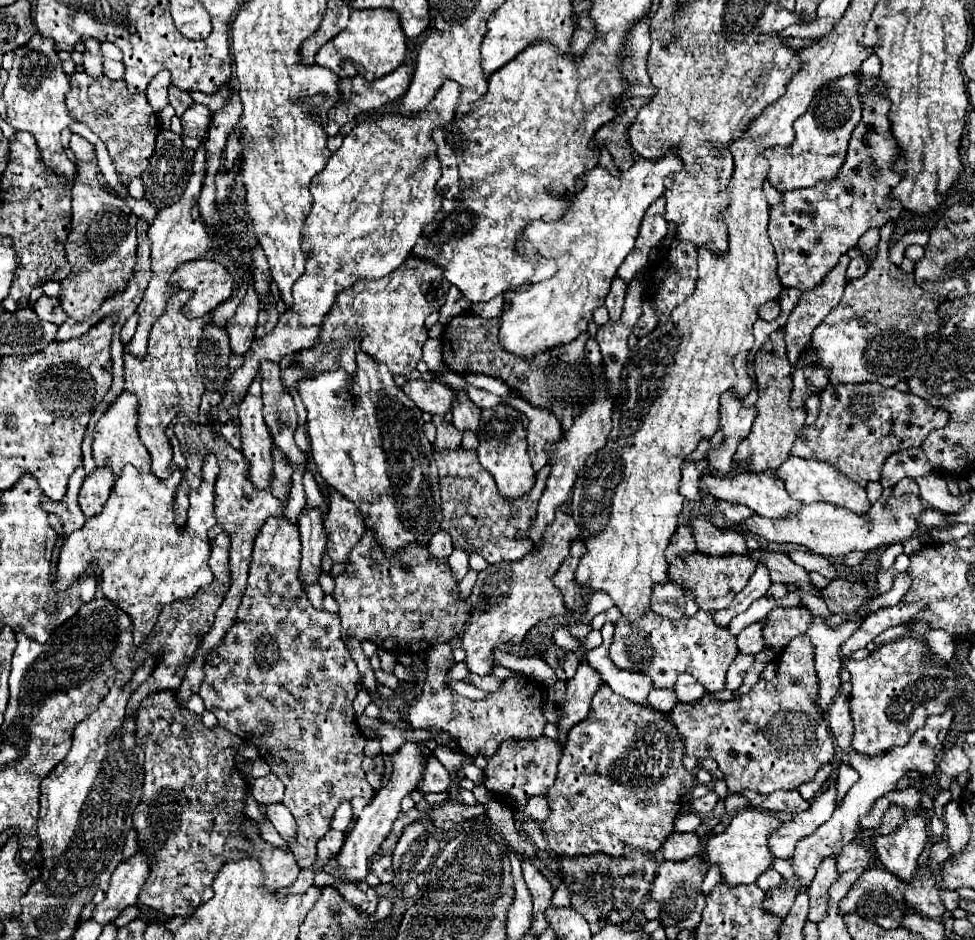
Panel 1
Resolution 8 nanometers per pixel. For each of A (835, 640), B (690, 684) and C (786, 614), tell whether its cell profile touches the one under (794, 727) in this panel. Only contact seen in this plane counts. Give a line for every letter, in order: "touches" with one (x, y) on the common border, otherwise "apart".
A: touches (815, 674)
B: touches (694, 702)
C: touches (792, 639)

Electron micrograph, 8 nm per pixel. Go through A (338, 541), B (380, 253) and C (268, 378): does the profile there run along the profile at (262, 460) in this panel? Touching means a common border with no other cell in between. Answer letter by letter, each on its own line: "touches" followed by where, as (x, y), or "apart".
A: apart
B: touches (249, 385)
C: touches (262, 408)

